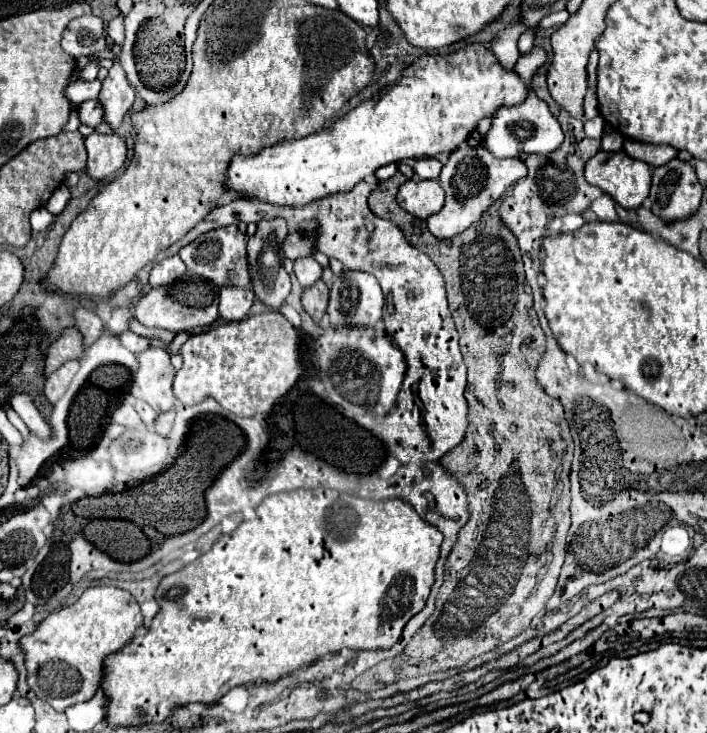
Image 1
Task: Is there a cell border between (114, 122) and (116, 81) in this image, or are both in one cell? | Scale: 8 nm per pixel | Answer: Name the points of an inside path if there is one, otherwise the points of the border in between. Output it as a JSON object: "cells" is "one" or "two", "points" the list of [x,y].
{"cells":"one","points":[[114,102]]}

